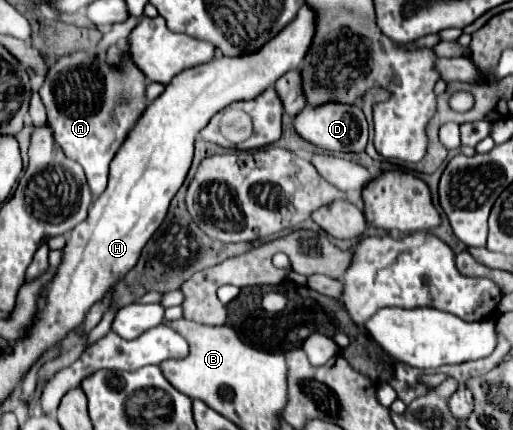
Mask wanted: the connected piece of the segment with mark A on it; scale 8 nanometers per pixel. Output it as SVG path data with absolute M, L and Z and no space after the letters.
M124 42L120 50L120 64L108 64L106 54L94 52L62 56L48 68L50 72L46 72L40 88L52 136L64 154L84 168L92 198L98 198L104 192L108 164L146 110L146 76L132 62L130 44Z

